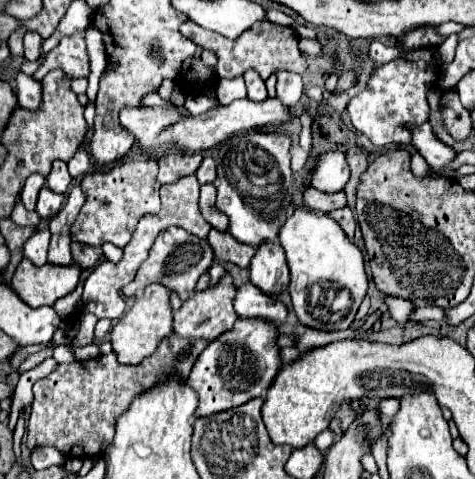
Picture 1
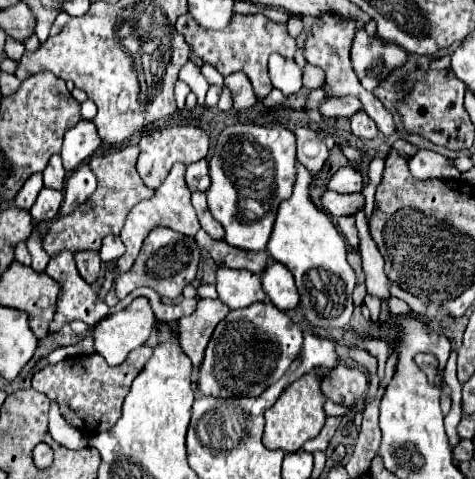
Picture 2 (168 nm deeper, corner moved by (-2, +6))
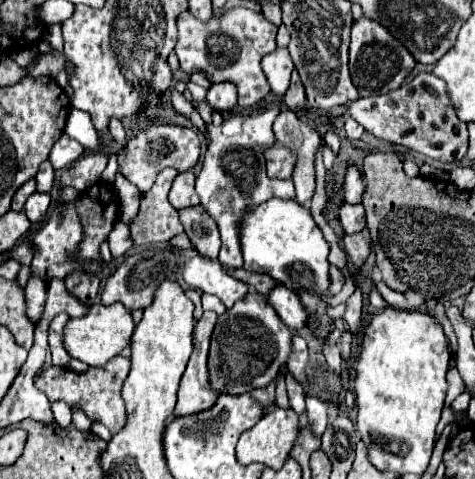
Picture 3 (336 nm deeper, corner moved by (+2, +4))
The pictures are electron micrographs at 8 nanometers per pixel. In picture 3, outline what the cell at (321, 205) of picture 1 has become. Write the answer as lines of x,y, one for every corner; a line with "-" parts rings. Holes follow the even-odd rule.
343,204
339,210
339,220
345,234
355,234
365,228
365,208
363,204

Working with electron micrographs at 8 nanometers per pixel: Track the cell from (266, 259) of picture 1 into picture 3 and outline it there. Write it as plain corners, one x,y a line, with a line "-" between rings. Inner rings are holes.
273,288
269,292
269,304
275,308
279,318
291,328
291,330
301,330
307,324
307,310
301,304
299,296
295,292
289,292
287,288

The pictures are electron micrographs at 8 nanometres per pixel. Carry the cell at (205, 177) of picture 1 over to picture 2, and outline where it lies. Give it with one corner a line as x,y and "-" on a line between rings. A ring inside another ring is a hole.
205,158
187,166
185,182
191,188
191,192
195,192
195,190
207,190
209,188
209,164
207,164

